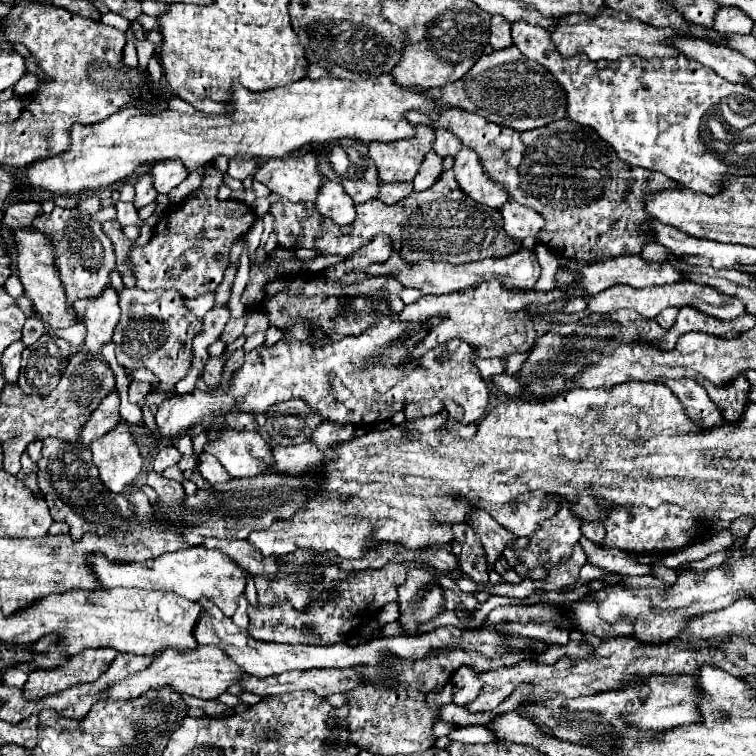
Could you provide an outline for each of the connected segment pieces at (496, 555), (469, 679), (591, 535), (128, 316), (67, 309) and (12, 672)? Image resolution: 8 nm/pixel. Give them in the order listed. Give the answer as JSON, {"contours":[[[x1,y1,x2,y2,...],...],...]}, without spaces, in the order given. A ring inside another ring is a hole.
{"contours":[[[483,512,475,514,473,530,477,532,479,540,483,542,485,558,489,564,495,564,503,556,503,550,517,540,511,532,503,530,499,524,495,524,495,520,489,514,483,514]],[[465,666,451,676,451,686,453,686,453,704,457,706,465,706,467,702,479,696,479,678,473,670,467,670]],[[585,522,581,532,583,532,583,536,585,536,587,540,591,540,593,544,603,546,603,538,605,538,605,528,603,528,603,524,599,524,599,522]],[[137,287,123,288,119,294,121,320,113,334,117,362,127,370,147,368,159,376,161,392,173,392,175,384,189,372,193,352,191,340,199,334,203,322,191,314,177,290,145,292]],[[31,228,15,230,13,236,15,236,15,252,17,252,17,270,21,274,25,296,35,302,35,310,41,314,43,322,47,322,51,328,69,328,77,322,83,322,83,316,79,316,75,308,65,300,65,290,59,278,59,270,55,266,57,252,53,242,45,234]],[[31,662,29,664,19,664,19,666,11,666,9,670,5,670,3,674,1,674,1,682,5,684,5,686,15,686,15,688,21,688,23,684,25,684,25,680,27,680,27,676,29,676,29,672,31,672,33,668,31,668]]]}

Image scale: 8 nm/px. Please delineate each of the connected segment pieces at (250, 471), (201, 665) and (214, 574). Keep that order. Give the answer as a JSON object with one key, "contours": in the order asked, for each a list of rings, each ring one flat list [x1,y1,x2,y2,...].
{"contours":[[[225,430,217,442,207,442,205,452,219,458,229,476,257,476,271,468,273,448,263,440,259,432,235,432]],[[199,646,199,648,187,650,187,652,165,650,163,654,157,656,157,660,149,668,145,668,133,676,127,676,125,680,113,684,111,688,105,688,101,698,103,700,107,700,107,698,131,700,131,698,139,698,139,694,145,694,147,690,159,690,159,686,171,686,173,690,179,690,181,694,189,694,189,696,197,696,197,698,205,698,205,700,215,700,229,686,237,684,243,676,245,676,245,670,241,666,237,666,217,646]],[[203,546,169,552,147,562,131,562,131,564,109,562,101,554,87,556,87,562,105,588,125,586,125,588,143,588,143,590,165,590,165,592,175,592,191,602,199,602,205,598,213,600,213,604,227,618,233,618,237,610,237,600,245,592,245,584,249,578,249,572,243,570,239,564,235,564,227,554,219,550,207,550]]]}

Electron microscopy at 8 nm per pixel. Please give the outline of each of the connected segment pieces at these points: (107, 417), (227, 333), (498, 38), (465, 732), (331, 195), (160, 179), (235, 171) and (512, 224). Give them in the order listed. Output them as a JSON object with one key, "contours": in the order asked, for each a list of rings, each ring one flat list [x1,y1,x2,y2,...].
{"contours":[[[111,392,99,406,99,410,95,410,95,414,91,414,91,418,87,420,87,426,83,426,81,430,81,442,83,446,89,446,93,440,101,438,103,434,107,434,109,430,113,430,119,424,121,416,119,416,119,394]],[[245,310,245,316,243,318,231,318,229,322,227,322,227,326,225,326,225,330,223,330,223,334,221,334,221,340,225,342,225,344,231,344,231,342,235,342,241,334,243,334,243,328,245,328,245,320,247,320,247,316,249,316,249,312,251,310]],[[499,16,491,18,491,46,493,50,505,50,513,44,511,40,511,24]],[[467,725,448,735,450,741,459,741,468,744,487,744,495,740,487,726]],[[325,180,325,184,321,186,315,206,323,216,331,218,339,226,351,224,357,216,355,202,351,200,351,196,345,194,345,190,339,182,331,182,331,180]],[[165,160,165,162,157,162,151,168,151,174,155,178,155,190,167,194,187,178,189,170,181,160]],[[235,160,235,162,229,162,229,170,227,170,227,174,243,182,245,178,253,176,253,172,257,170,257,166,259,166,259,162,257,162,257,160,251,160,251,162,241,162,241,160]],[[509,200,503,208,503,222,505,222,505,232,515,238,515,240,525,240,527,236,531,236,535,240,535,244,541,244,539,240,539,232,543,230,543,218,541,214,537,214,533,208,527,208,515,200]]]}

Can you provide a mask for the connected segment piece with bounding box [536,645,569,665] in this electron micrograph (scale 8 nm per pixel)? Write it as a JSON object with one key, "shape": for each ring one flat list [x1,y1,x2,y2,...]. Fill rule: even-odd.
{"shape":[[551,645,548,649,536,658,537,663,545,664,545,665,553,665,562,657,569,656,561,656,561,652,559,652,560,645]]}

